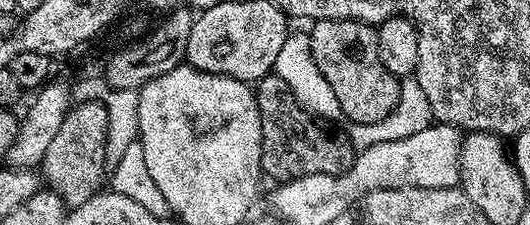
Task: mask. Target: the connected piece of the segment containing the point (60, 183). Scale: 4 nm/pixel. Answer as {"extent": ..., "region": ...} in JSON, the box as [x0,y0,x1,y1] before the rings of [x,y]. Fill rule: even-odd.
{"extent":[39,101,107,209],"region":[[[83,101],[74,104],[65,114],[63,124],[51,139],[47,155],[43,155],[39,166],[40,176],[47,184],[48,192],[59,195],[70,209],[87,203],[102,188],[101,180],[106,180],[105,132],[107,131],[107,111],[100,101]]]}

